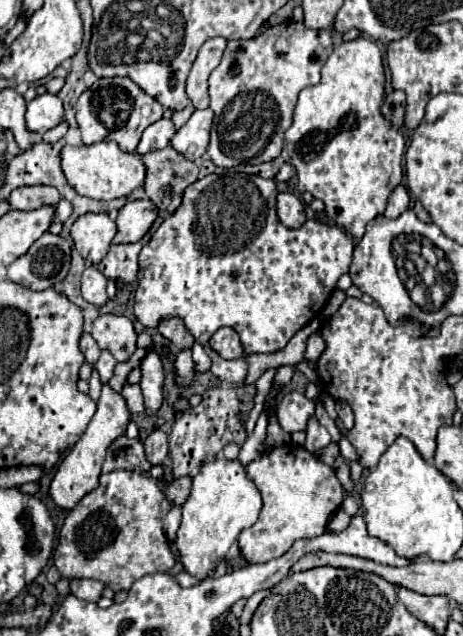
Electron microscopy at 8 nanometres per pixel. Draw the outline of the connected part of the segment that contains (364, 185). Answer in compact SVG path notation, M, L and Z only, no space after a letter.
M360 37L356 41L342 43L332 51L322 67L322 81L316 87L306 87L300 91L294 107L294 123L286 131L286 147L298 173L298 191L308 191L316 199L324 201L326 215L354 239L360 239L366 233L366 225L384 213L390 193L400 185L402 179L402 155L406 141L400 129L380 115L384 85L386 77L382 51L376 41Z

